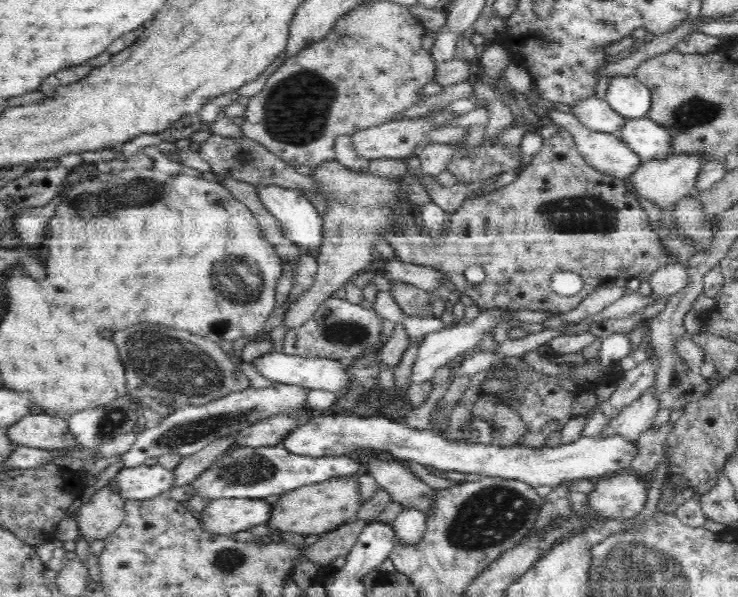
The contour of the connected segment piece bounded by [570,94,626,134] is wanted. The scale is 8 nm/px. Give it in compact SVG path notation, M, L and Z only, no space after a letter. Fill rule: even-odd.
M588 96L574 102L571 112L586 128L598 132L618 132L626 118L612 109L602 98Z

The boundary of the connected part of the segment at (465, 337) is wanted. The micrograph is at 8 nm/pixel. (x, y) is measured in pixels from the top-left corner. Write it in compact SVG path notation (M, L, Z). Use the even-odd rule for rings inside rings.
M494 308L481 310L480 315L470 324L462 323L453 327L438 328L437 331L428 334L420 343L418 357L413 365L410 383L422 384L434 378L436 370L450 365L451 362L460 359L466 350L474 349L477 343L483 340L485 335L492 333L495 327L513 310L508 308Z

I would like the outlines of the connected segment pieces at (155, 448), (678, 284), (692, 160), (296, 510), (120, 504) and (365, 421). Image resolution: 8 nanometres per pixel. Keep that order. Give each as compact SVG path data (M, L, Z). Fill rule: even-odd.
M274 383L267 388L249 388L242 392L232 392L222 398L212 400L204 406L182 406L171 410L170 414L161 419L154 428L145 430L136 438L130 450L120 455L118 463L126 468L140 466L148 458L160 458L168 453L190 456L206 448L210 442L243 432L256 422L262 422L276 414L290 414L296 410L306 410L306 396L310 389L300 385Z
M670 263L657 268L647 276L651 289L656 296L670 297L681 293L688 284L686 265L683 263Z
M696 154L671 155L667 159L647 160L630 174L629 180L633 184L631 192L637 198L644 198L644 200L656 204L658 208L672 211L674 204L678 204L684 196L696 194L698 191L696 179L705 163L705 159L697 158Z
M340 476L324 482L306 484L285 492L274 503L274 510L269 512L267 525L272 532L294 532L294 534L324 534L336 530L346 522L354 521L354 516L362 504L358 476Z
M107 485L96 490L80 507L76 517L80 534L88 542L107 539L125 518L125 498Z
M340 413L317 414L306 424L300 424L281 442L293 455L323 457L351 455L353 450L386 450L395 460L412 460L434 468L463 472L469 476L500 477L501 479L520 480L533 487L558 486L582 478L610 476L628 470L636 456L638 442L628 443L621 435L614 437L581 437L571 444L556 448L542 447L538 450L526 446L484 447L480 444L452 443L435 430L416 430L405 423L386 417L340 416Z

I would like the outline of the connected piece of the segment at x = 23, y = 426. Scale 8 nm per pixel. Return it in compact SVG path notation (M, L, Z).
M28 413L11 424L8 439L20 447L42 450L77 449L76 439L70 435L68 428L68 421L62 416Z

